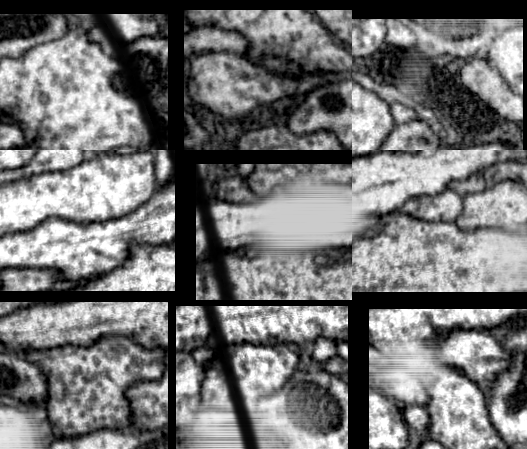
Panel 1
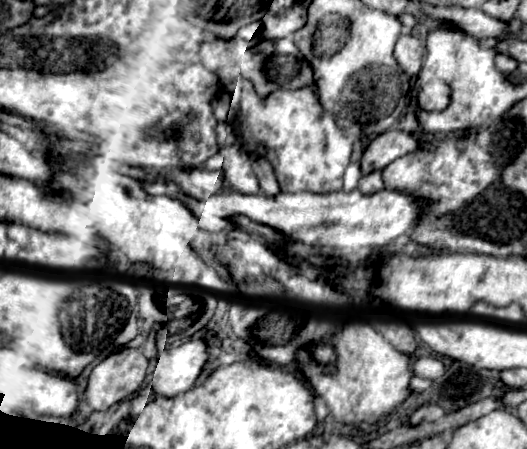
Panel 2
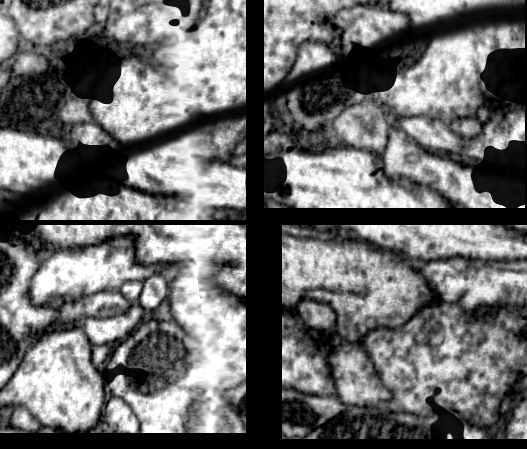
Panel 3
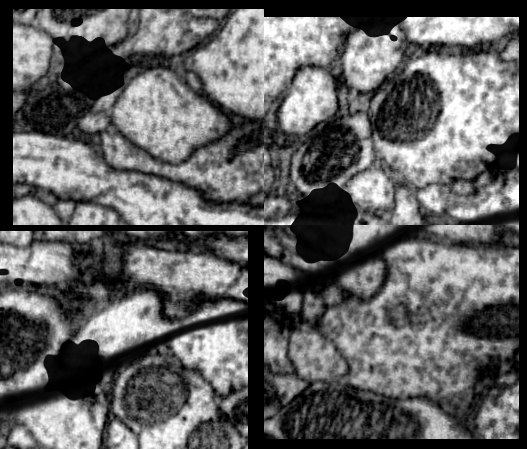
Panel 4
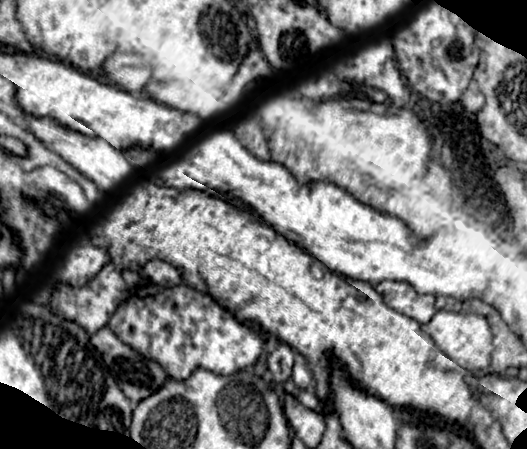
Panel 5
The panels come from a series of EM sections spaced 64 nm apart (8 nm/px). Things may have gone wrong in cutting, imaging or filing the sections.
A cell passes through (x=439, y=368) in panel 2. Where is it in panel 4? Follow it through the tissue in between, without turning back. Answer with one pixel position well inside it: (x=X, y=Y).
(x=98, y=122)

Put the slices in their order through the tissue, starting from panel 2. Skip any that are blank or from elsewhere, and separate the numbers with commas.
2, 4, 3, 5, 1

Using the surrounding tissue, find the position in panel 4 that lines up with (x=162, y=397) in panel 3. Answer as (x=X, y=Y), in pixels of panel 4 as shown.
(x=164, y=425)

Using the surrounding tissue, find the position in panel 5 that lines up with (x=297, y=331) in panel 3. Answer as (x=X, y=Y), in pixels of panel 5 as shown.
(x=177, y=300)

